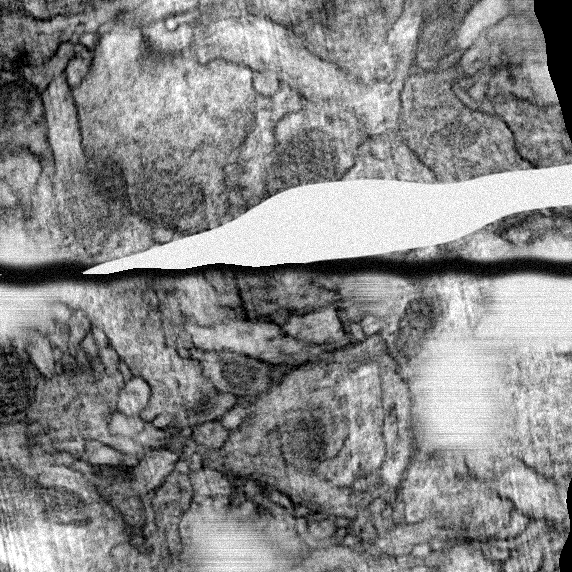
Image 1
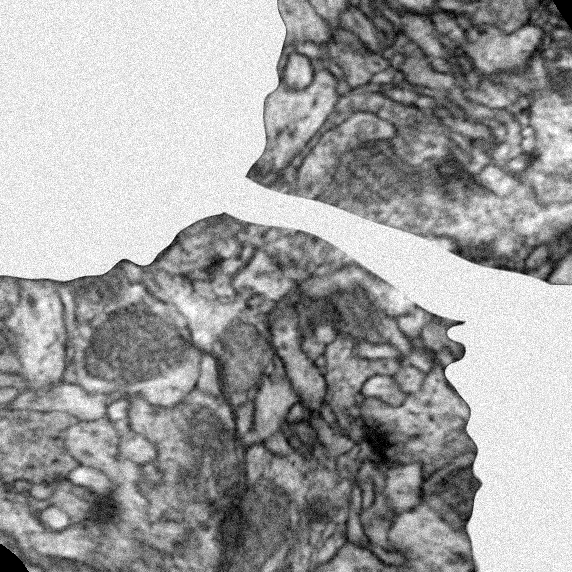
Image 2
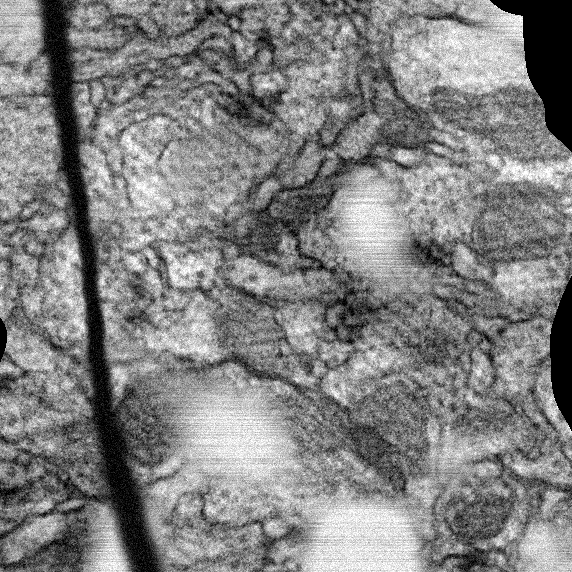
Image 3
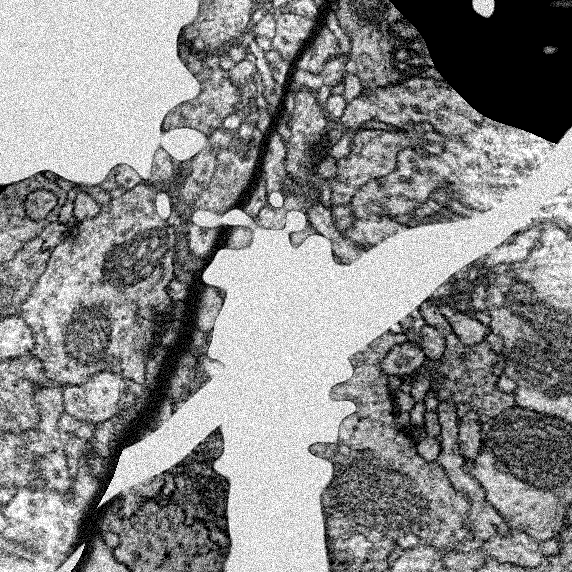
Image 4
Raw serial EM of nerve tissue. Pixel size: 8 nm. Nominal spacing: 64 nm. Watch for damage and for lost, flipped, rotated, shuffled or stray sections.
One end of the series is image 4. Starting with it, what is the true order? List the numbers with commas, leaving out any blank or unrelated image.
4, 1, 3, 2

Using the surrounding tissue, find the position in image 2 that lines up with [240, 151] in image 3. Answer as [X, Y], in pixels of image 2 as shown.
[404, 195]

